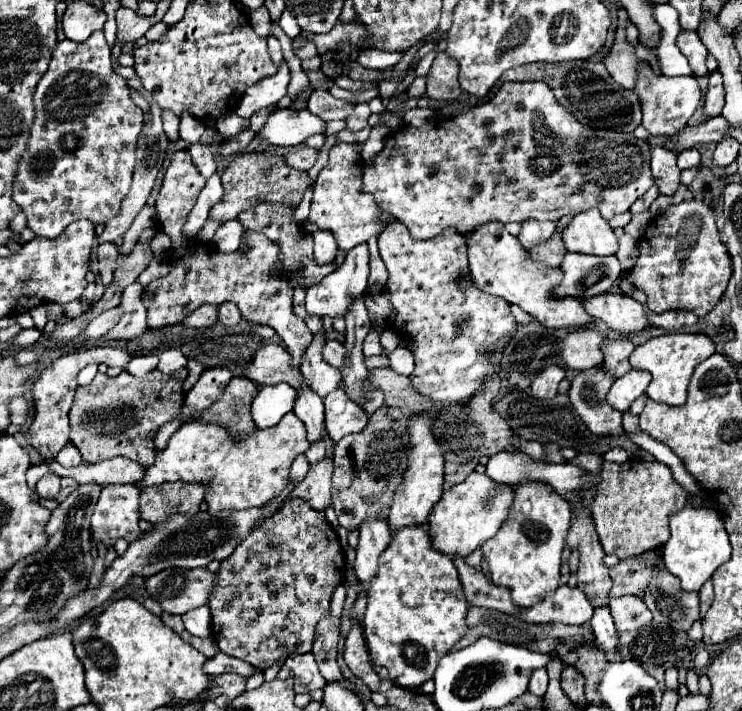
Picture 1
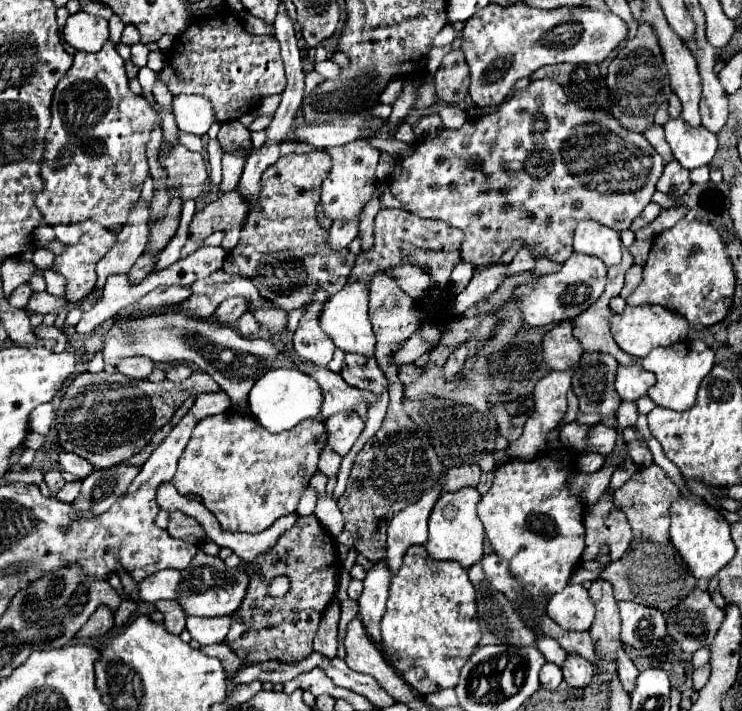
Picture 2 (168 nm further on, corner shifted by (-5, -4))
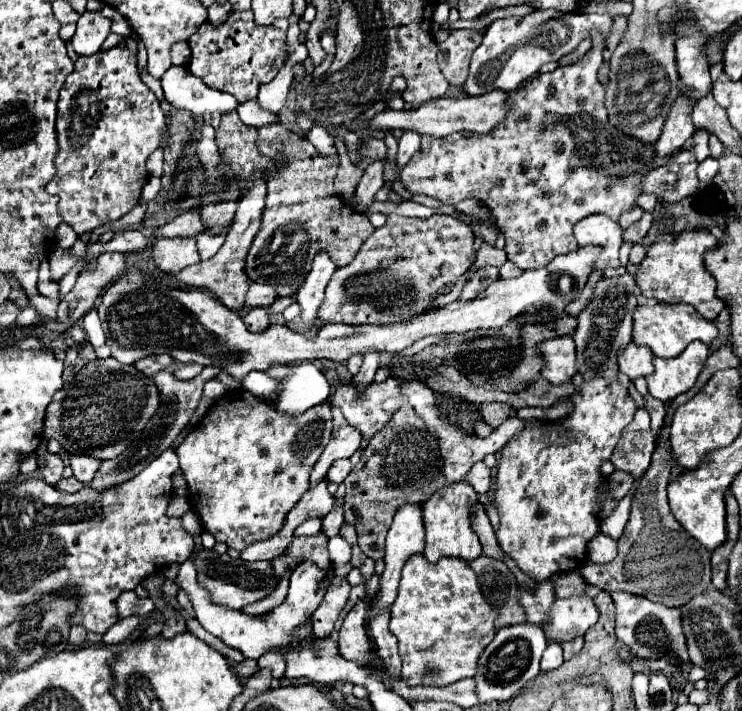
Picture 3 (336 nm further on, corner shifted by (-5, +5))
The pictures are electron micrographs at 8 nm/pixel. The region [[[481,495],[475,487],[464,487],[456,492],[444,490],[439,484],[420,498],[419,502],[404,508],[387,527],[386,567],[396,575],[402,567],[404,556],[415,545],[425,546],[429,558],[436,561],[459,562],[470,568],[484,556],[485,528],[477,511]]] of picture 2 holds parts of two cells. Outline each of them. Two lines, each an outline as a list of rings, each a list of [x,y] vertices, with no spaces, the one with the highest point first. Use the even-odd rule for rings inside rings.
[[[442,484],[435,486],[419,502],[401,510],[388,523],[385,564],[391,575],[398,573],[409,548],[415,545],[425,546],[429,536],[430,513],[443,490]]]
[[[464,487],[456,492],[441,491],[428,522],[429,536],[425,548],[429,558],[459,562],[465,569],[481,561],[486,537],[477,511],[480,500],[481,495],[475,487]]]

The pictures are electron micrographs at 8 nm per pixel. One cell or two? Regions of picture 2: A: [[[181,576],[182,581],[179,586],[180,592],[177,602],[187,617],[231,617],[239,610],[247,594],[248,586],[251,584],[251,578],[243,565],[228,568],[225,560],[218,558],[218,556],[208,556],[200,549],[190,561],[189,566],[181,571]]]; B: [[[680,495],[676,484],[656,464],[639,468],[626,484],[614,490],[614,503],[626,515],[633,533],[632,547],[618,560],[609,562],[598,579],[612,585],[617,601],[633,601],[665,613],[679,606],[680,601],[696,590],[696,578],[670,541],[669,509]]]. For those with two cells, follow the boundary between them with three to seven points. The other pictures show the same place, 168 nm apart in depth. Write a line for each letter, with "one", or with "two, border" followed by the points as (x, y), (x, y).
A: one
B: two, border (669, 541), (659, 543), (643, 540), (632, 546)

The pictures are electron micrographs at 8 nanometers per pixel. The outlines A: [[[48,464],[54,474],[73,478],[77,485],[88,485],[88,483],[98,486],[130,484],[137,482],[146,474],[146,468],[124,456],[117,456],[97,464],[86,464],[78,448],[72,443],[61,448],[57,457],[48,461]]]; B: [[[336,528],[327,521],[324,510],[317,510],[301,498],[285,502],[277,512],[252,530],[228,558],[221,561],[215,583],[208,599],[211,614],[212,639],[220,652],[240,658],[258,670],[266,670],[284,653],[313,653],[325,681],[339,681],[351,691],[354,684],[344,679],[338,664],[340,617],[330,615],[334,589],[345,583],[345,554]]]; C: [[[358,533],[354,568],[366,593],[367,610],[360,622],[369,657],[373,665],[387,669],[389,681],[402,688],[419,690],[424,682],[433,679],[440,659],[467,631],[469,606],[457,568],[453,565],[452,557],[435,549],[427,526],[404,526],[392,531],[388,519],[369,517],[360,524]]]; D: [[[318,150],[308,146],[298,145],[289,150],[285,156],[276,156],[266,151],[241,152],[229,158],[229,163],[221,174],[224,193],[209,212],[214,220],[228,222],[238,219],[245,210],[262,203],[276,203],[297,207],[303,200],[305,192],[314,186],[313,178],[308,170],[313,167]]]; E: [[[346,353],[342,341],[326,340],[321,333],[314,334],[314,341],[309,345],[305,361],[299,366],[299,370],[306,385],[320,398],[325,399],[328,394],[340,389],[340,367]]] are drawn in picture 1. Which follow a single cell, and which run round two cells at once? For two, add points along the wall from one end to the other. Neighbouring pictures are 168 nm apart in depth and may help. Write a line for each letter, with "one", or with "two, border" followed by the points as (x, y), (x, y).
A: two, border (54, 460), (67, 468), (81, 462), (83, 463)
B: two, border (330, 615), (325, 616), (314, 629), (311, 651)
C: two, border (392, 531), (390, 541), (378, 556), (375, 573), (365, 591)
D: two, border (284, 156), (283, 159), (289, 165), (306, 171)
E: two, border (326, 340), (323, 343), (321, 357), (324, 361), (339, 369)

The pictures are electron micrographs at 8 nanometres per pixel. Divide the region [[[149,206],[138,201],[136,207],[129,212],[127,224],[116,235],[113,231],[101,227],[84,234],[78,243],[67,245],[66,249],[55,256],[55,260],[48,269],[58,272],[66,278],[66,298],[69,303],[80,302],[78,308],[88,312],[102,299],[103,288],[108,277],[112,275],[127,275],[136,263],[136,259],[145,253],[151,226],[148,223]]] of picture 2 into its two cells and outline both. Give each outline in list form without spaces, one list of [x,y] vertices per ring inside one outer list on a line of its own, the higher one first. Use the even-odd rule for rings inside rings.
[[[138,201],[136,207],[129,212],[127,224],[117,234],[115,246],[98,261],[96,266],[97,281],[93,292],[82,299],[78,308],[88,312],[102,299],[103,288],[108,277],[112,275],[127,275],[136,263],[136,259],[145,253],[151,226],[148,223],[149,206]]]
[[[101,227],[84,234],[78,243],[67,245],[59,256],[55,256],[48,269],[66,278],[65,301],[80,302],[93,292],[98,261],[115,246],[116,241],[117,235],[113,231]]]

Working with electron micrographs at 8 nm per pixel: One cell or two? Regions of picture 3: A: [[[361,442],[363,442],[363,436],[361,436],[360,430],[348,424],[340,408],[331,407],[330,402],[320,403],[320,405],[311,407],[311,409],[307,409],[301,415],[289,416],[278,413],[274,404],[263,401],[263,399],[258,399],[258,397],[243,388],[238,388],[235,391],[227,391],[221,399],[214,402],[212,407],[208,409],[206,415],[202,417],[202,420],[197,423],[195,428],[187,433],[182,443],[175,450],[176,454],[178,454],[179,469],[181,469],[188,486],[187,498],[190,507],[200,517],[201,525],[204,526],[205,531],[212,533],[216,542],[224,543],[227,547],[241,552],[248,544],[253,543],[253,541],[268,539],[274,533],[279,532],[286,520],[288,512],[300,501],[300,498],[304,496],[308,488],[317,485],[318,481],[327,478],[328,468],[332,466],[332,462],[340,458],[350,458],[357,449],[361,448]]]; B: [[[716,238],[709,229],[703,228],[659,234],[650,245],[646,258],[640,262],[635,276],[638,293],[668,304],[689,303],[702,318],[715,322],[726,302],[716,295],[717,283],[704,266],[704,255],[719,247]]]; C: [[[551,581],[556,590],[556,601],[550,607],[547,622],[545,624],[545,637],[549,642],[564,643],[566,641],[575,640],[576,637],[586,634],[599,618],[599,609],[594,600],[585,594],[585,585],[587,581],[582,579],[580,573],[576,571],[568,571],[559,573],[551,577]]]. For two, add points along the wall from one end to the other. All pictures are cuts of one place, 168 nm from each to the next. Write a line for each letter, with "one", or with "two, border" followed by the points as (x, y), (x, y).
A: two, border (331, 407), (331, 433), (323, 451), (309, 473), (308, 480), (310, 486)
B: one
C: two, border (584, 594), (574, 593), (557, 598)

